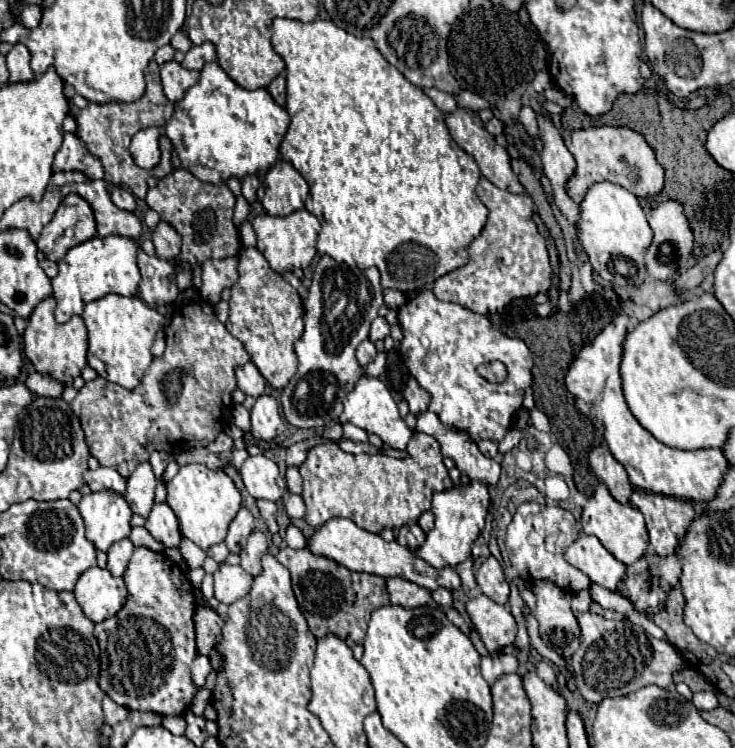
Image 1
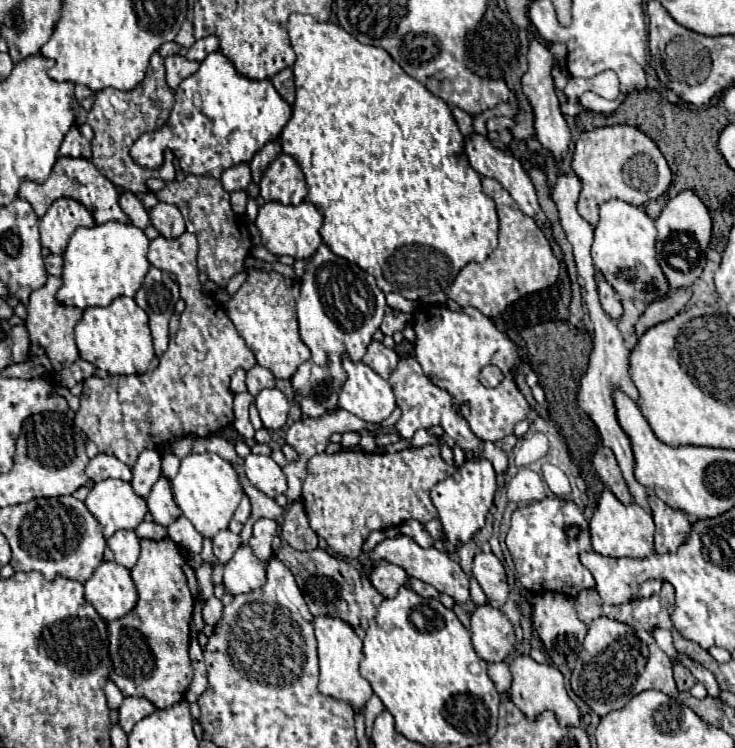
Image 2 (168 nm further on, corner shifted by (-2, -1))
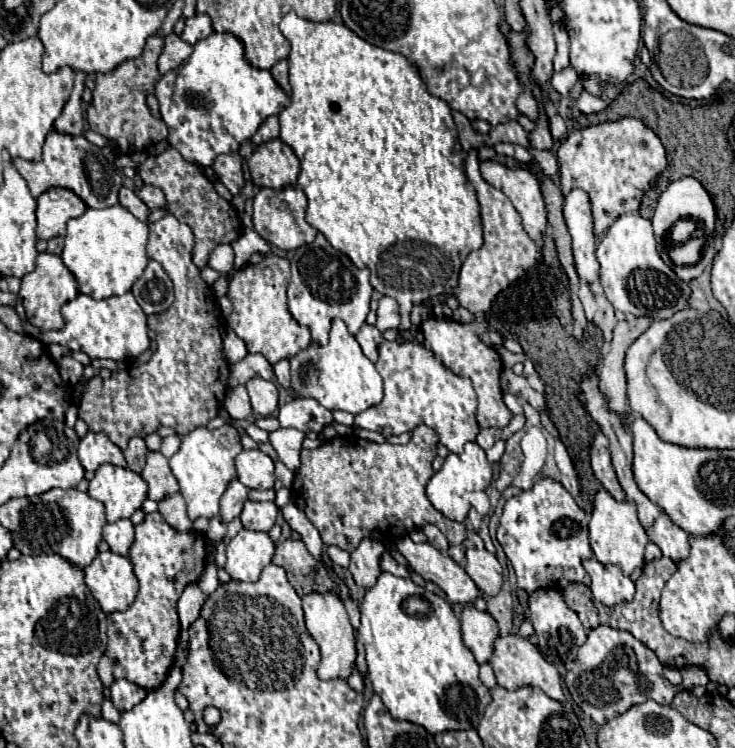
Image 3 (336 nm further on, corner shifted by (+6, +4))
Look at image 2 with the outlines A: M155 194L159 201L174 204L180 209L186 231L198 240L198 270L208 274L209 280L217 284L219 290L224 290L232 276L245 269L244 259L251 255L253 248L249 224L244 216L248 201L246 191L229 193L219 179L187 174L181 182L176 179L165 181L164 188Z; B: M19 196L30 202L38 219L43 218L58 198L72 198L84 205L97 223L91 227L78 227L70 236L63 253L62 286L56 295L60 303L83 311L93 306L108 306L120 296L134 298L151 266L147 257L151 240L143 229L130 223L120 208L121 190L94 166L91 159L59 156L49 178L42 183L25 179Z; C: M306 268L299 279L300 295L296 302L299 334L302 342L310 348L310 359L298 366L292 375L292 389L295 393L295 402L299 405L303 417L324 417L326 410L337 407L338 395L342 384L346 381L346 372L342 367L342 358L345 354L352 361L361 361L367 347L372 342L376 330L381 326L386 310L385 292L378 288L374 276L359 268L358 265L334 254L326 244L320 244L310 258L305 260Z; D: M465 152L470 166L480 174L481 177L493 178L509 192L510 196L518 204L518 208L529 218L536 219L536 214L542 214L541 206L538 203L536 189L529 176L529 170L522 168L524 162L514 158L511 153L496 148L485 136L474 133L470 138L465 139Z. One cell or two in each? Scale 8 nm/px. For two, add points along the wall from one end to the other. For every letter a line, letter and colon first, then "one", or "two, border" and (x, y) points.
A: two, border (230, 193), (229, 203), (231, 207), (243, 216)
B: two, border (128, 221), (108, 220), (97, 224)
C: one
D: one

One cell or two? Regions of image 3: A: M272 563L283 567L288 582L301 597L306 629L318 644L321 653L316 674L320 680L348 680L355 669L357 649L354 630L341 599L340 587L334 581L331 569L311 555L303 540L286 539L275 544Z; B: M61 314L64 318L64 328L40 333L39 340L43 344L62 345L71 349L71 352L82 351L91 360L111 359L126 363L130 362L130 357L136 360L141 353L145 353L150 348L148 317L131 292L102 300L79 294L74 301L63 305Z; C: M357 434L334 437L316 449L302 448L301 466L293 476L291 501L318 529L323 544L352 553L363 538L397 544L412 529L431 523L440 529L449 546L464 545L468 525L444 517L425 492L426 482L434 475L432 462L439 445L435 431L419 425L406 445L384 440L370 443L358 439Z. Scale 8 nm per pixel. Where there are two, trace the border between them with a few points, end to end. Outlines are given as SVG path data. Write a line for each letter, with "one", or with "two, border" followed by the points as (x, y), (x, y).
A: two, border (301, 598), (310, 592), (332, 592), (340, 598)
B: one
C: one

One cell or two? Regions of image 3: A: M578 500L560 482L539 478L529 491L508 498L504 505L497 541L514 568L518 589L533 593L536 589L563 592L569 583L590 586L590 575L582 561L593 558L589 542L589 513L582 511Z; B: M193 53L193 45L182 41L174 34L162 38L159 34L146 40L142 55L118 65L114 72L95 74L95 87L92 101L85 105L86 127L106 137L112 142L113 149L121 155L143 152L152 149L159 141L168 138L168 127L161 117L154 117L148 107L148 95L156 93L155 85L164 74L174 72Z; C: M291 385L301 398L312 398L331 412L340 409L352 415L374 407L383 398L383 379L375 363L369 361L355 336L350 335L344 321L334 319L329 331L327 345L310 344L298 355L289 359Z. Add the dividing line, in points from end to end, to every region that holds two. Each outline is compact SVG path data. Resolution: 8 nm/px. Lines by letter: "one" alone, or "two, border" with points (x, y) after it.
A: one
B: two, border (164, 38), (162, 50), (156, 62), (158, 71), (162, 76)
C: one

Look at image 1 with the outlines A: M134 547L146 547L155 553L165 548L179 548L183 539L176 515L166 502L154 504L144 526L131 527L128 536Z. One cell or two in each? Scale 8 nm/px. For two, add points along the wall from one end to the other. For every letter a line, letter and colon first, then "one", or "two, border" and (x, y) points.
A: two, border (142, 526), (154, 537), (165, 547)

